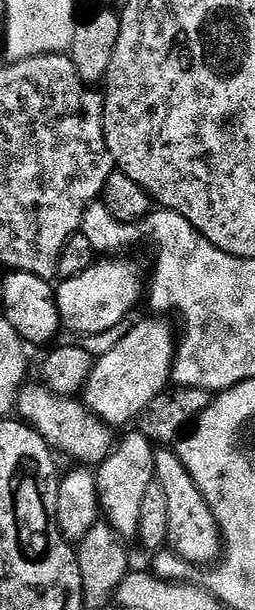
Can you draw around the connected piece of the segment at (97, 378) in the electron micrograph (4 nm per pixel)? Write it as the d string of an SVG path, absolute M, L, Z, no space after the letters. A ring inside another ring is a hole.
M153 321L157 322L141 322L134 330L127 331L102 358L98 357L94 361L91 376L85 381L83 405L110 428L125 426L133 421L136 423L146 410L160 399L157 397L164 392L165 385L170 385L173 376L175 330L165 323L168 321Z

